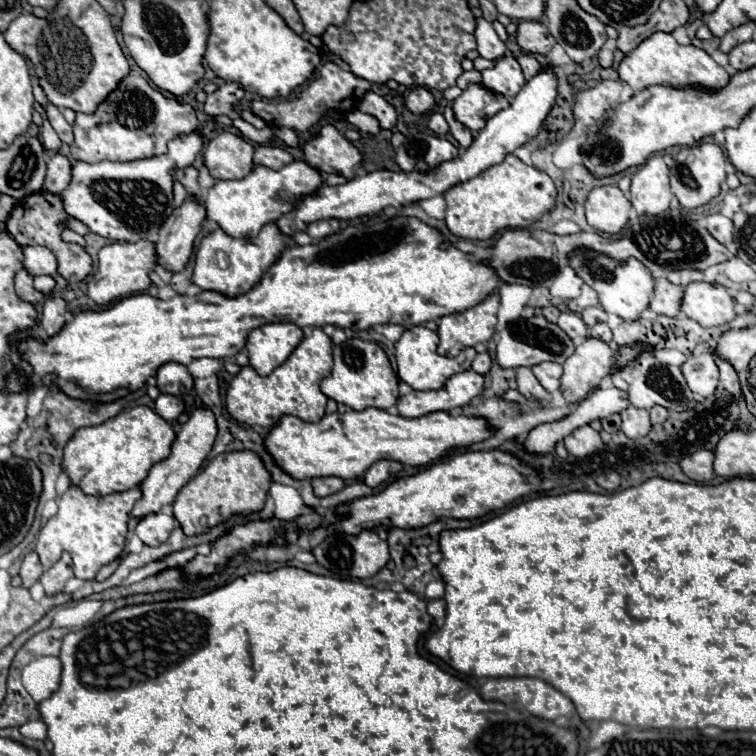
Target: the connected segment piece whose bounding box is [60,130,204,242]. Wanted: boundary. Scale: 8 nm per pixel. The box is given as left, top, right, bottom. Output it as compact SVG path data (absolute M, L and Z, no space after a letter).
M200 130L178 136L168 142L170 154L152 156L134 162L74 162L72 164L72 180L60 192L64 200L64 212L72 218L80 220L90 232L120 240L120 242L136 242L140 238L156 240L160 226L174 212L172 200L172 170L186 168L194 162L196 154L202 150L204 136Z

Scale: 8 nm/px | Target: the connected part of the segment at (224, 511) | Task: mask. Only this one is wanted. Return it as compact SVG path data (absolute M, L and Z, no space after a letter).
M226 452L224 456L216 456L178 492L172 504L174 518L180 522L184 534L188 536L208 532L216 524L226 522L232 514L258 512L264 506L270 484L272 478L254 452Z

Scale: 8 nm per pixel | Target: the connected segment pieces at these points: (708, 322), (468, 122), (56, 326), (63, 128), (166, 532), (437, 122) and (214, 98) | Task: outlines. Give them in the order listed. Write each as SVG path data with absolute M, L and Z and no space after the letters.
M690 282L684 286L682 296L682 312L696 320L698 324L710 328L710 326L722 326L730 320L734 320L734 300L728 294L728 290L720 284L708 284L708 282Z
M470 84L454 102L452 110L466 128L470 130L482 130L486 120L506 108L506 100L484 88L482 84Z
M48 296L42 306L42 326L48 332L48 336L54 336L66 322L66 302L58 296Z
M46 104L46 116L48 116L52 128L56 130L56 134L60 136L60 140L70 144L72 142L72 126L64 120L62 112L54 104Z
M158 512L158 514L148 514L140 518L136 526L136 534L144 544L156 546L156 544L162 544L170 536L172 528L174 528L174 518Z
M434 112L434 114L430 116L428 128L430 128L432 132L436 132L438 136L444 136L444 134L448 132L448 124L446 124L446 120L444 120L444 116L442 116L440 112Z
M226 82L214 94L208 94L206 96L204 112L208 116L218 116L218 114L230 116L234 112L234 104L240 102L242 96L244 96L244 88L240 84Z

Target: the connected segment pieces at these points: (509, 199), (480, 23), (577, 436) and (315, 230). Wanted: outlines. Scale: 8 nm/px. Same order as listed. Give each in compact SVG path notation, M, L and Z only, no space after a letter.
M508 154L502 164L484 170L476 178L452 186L444 198L448 230L458 238L486 240L492 238L498 230L532 226L554 208L556 188L548 174L524 164L514 154Z
M476 18L476 44L478 44L478 54L486 60L496 60L502 58L506 52L506 44L500 40L500 36L496 34L496 30L492 28L492 24L484 18Z
M582 426L564 438L564 446L570 454L584 458L594 452L600 452L604 448L604 442L600 440L600 434L596 430L592 430L590 426Z
M318 220L318 222L308 224L306 234L312 238L324 238L324 236L330 236L332 232L338 232L338 230L340 230L338 220Z

